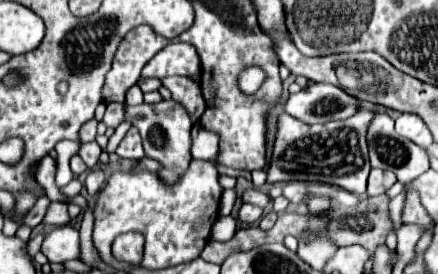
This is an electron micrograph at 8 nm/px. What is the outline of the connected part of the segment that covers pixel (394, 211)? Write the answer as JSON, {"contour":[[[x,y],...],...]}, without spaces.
{"contour":[[[405,197],[391,199],[389,203],[391,203],[391,205],[389,205],[389,217],[391,217],[391,221],[393,221],[393,227],[399,229],[399,227],[403,225],[403,221],[401,221],[401,213],[403,213],[403,205],[405,205]]]}

